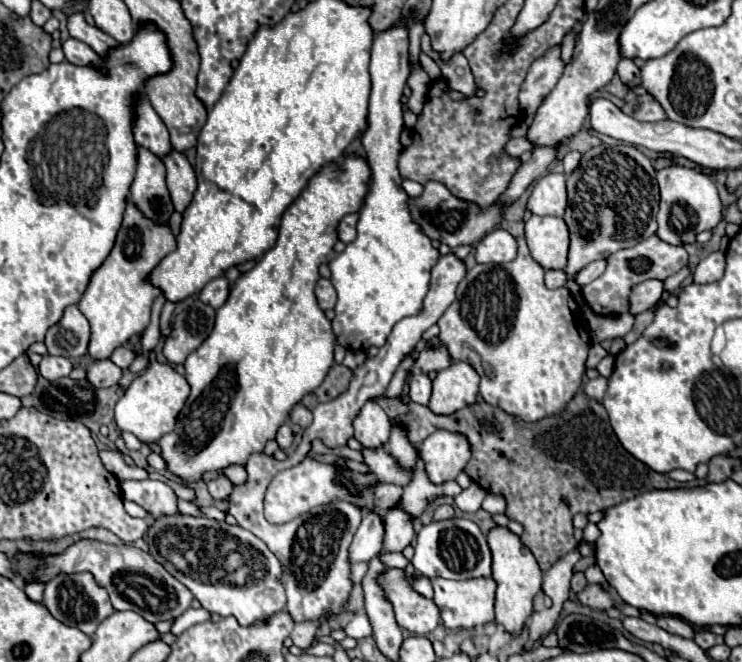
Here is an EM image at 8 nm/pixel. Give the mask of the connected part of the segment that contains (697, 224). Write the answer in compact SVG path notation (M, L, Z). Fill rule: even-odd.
M666 166L656 172L660 186L660 210L658 210L658 232L656 236L668 244L692 244L696 234L714 228L722 218L722 204L714 180L694 168Z

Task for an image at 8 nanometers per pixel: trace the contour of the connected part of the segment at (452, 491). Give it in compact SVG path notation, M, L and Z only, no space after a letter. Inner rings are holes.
M418 458L418 464L416 464L416 476L414 480L404 488L404 494L402 494L402 500L400 504L404 508L408 508L408 512L412 514L412 518L418 518L426 506L434 500L434 496L438 494L444 494L444 496L450 496L454 498L456 494L460 494L462 488L458 482L448 482L448 484L440 484L440 486L434 486L426 472L424 472L424 462Z

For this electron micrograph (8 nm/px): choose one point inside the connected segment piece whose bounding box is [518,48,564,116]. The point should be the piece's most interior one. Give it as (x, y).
(544, 75)

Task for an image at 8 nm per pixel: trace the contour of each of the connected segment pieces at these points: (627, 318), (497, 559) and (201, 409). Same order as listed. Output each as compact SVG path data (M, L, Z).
M585 306L583 316L588 324L593 343L601 343L606 338L624 336L634 324L634 316L628 312L626 314L614 314L614 316L600 316L590 307Z
M494 526L488 534L488 544L492 550L492 578L498 584L496 590L496 624L502 624L508 634L520 634L526 620L534 612L534 598L542 590L542 570L538 568L532 552L520 544L520 538L506 528Z
M348 156L340 164L324 166L282 214L276 246L268 250L250 272L244 272L232 284L228 300L216 310L216 324L210 336L184 362L186 380L192 392L178 414L176 428L156 442L168 472L184 484L202 482L206 472L226 470L236 464L246 466L248 456L264 452L266 442L276 440L278 428L290 420L292 408L324 382L334 364L336 336L330 320L316 304L314 288L320 280L318 266L332 256L332 248L338 240L338 220L360 210L368 178L370 166L362 158Z

